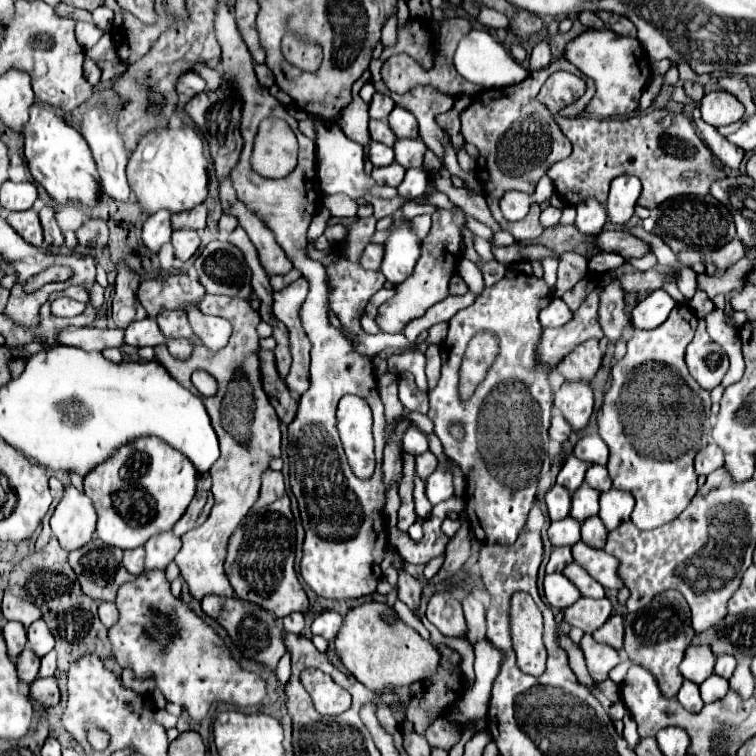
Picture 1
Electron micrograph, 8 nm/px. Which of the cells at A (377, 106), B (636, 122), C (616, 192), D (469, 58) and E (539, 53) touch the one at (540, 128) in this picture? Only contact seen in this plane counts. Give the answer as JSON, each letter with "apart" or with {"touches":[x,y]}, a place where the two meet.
{"A":"apart","B":{"touches":[571,147]},"C":"apart","D":{"touches":[506,85]},"E":{"touches":[540,69]}}

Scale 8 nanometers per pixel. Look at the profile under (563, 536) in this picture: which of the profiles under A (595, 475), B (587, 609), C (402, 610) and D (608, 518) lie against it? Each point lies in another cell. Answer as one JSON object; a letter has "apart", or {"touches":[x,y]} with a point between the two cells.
{"A":"apart","B":"apart","C":"apart","D":"apart"}

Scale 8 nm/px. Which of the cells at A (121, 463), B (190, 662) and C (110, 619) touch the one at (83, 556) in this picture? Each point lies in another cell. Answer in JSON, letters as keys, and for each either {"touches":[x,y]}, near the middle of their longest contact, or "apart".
{"A":{"touches":[116,547]},"B":{"touches":[122,585]},"C":{"touches":[107,600]}}

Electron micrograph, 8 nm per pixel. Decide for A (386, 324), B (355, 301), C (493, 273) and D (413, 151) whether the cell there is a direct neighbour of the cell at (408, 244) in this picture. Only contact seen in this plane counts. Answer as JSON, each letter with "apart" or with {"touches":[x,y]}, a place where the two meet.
{"A":{"touches":[413,266]},"B":{"touches":[382,275]},"C":"apart","D":"apart"}

